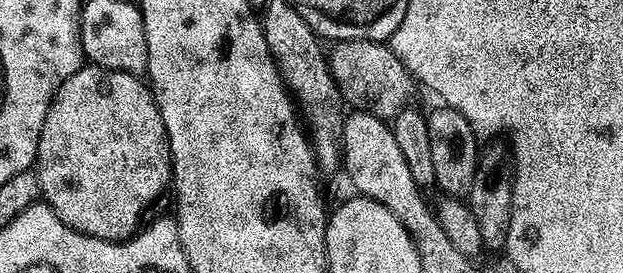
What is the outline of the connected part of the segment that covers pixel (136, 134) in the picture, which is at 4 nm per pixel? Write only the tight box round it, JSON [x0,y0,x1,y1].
[35,65,173,243]

